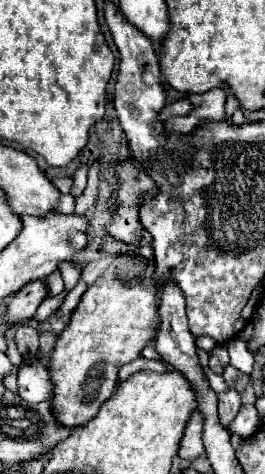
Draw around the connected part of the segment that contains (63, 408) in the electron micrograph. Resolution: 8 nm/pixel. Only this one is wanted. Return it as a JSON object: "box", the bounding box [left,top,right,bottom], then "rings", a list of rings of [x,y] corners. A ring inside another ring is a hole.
{"box":[48,247,158,426],"rings":[[[137,247],[133,254],[118,254],[116,260],[106,268],[106,272],[82,294],[78,306],[72,312],[70,324],[60,332],[58,344],[50,354],[48,372],[54,382],[54,400],[52,408],[60,424],[78,426],[86,424],[96,416],[100,404],[108,400],[118,386],[118,372],[124,364],[136,360],[144,346],[154,338],[158,326],[158,284],[154,280],[154,256],[152,247]]]}

